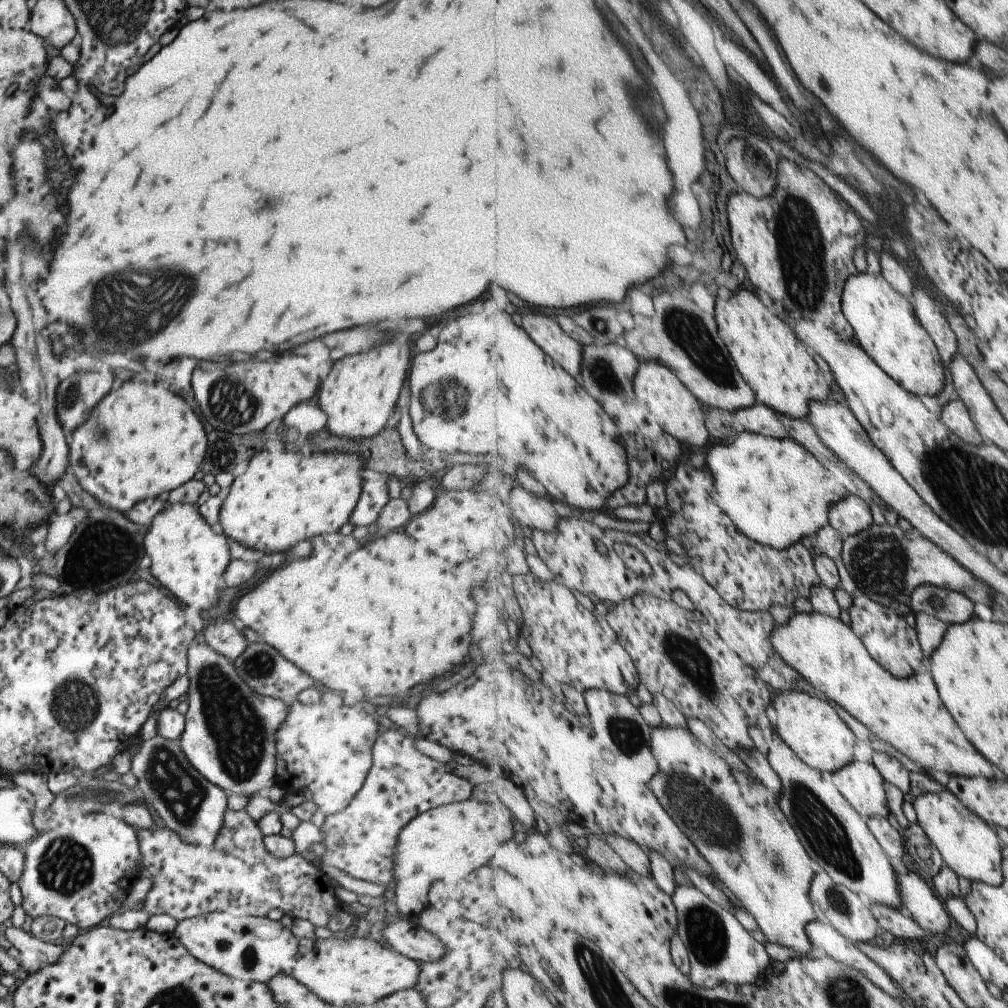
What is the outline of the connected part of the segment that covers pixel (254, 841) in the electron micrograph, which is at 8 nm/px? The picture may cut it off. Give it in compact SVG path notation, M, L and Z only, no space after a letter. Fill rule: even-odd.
M227 806L225 807L225 810L223 811L222 814L222 823L220 824L220 827L218 828L217 834L212 838L212 843L207 843L203 841L194 841L191 840L191 842L186 843L180 836L177 836L176 832L173 832L169 827L167 827L163 822L155 819L155 824L152 826L152 829L133 829L134 833L136 834L136 840L138 842L138 849L140 850L140 859L138 862L138 872L140 873L139 878L136 878L136 880L139 880L140 878L150 878L150 882L152 887L149 888L148 892L145 894L145 897L141 901L142 904L142 909L149 915L169 915L175 922L182 921L183 919L188 919L188 918L193 918L199 915L206 915L209 914L210 912L217 911L217 912L224 912L224 913L229 913L230 915L233 915L234 917L265 917L267 912L271 910L272 908L281 908L281 910L284 912L284 914L287 914L287 916L293 918L299 918L299 919L305 919L308 920L309 923L311 923L314 927L315 926L324 926L327 922L327 918L329 918L330 914L333 912L333 910L337 910L337 908L341 907L340 903L337 901L333 894L333 887L331 886L329 882L329 877L321 871L320 868L317 868L311 861L305 860L305 858L301 857L297 853L290 854L289 856L283 857L282 859L275 858L273 855L270 855L269 852L266 851L266 848L264 847L263 844L263 836L261 834L261 831L259 830L258 823L253 821L247 813L245 813L245 809L240 809L240 810L230 810Z

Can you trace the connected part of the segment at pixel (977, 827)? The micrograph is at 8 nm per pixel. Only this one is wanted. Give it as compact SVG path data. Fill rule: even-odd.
M946 787L932 789L931 792L915 798L913 807L917 814L917 823L940 850L949 868L960 877L973 882L983 881L995 886L1003 884L1003 854L1001 854L1003 844L995 830L991 830L992 825L967 808L967 805Z

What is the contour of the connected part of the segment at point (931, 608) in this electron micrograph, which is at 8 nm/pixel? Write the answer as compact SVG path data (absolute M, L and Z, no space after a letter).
M923 585L912 596L915 613L935 615L948 625L965 624L975 618L975 604L966 595L935 585Z

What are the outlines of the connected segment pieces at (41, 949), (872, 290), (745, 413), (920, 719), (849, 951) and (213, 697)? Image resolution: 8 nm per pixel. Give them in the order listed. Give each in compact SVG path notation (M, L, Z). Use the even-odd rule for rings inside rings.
M9 925L4 931L4 938L18 950L18 962L29 973L36 971L43 963L54 963L63 949L59 945L35 939L31 933L25 932L20 927Z
M852 276L842 294L842 309L853 325L854 340L891 378L917 396L935 397L945 390L946 375L937 344L919 322L911 300L899 294L884 276Z
M767 405L739 409L735 417L745 431L780 439L790 436L780 416Z
M822 612L795 613L784 624L778 624L769 635L772 648L776 649L781 658L797 672L802 674L815 690L819 690L829 700L833 700L851 716L864 724L873 734L889 743L900 753L907 756L913 762L945 779L947 776L957 775L976 779L997 779L999 772L987 762L987 758L967 740L965 732L957 726L951 712L945 708L943 700L939 698L937 686L933 682L933 676L919 674L915 678L903 679L893 676L882 664L871 656L862 637L847 626L843 620L833 618Z
M819 919L811 921L806 928L807 936L813 941L814 952L829 956L840 963L859 969L880 989L897 1000L908 1001L903 990L868 954L861 952L855 941L844 937L829 922Z
M205 643L190 644L186 652L188 709L184 714L184 729L179 738L180 749L188 763L205 780L227 794L267 794L274 788L274 734L288 715L288 704L282 700L261 696L237 676L232 662L213 652Z

